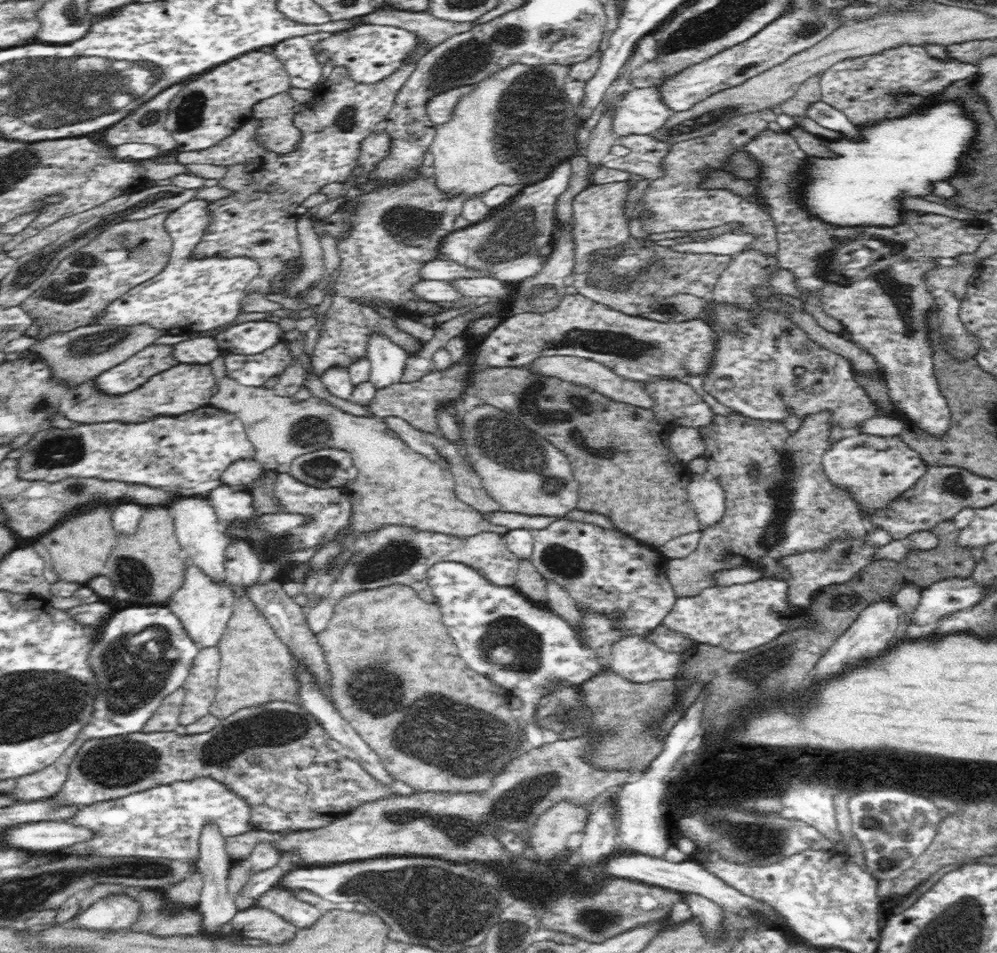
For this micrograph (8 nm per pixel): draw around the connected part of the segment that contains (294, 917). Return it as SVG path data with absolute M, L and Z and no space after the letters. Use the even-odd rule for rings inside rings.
M276 886L272 890L268 890L266 894L262 894L262 898L258 898L254 906L266 908L266 910L282 916L286 922L298 926L300 930L312 928L324 916L316 908L316 904L302 902L294 896L292 890L282 890Z

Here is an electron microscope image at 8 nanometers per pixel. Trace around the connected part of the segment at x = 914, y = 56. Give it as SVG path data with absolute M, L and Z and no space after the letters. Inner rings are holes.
M902 44L882 50L876 56L846 58L822 72L820 88L822 102L838 108L854 126L878 122L884 118L898 118L926 102L930 96L944 92L952 82L962 82L978 76L978 66L960 62L956 58L934 58L926 46Z

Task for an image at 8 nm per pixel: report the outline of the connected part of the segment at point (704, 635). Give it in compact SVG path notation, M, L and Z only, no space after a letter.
M758 578L746 584L706 588L698 596L678 598L664 626L678 634L688 634L696 644L720 646L726 652L748 652L776 640L786 630L814 626L810 610L794 610L788 602L788 582L778 578Z

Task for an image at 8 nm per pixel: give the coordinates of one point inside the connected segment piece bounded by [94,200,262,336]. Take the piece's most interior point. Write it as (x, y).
(191, 295)

